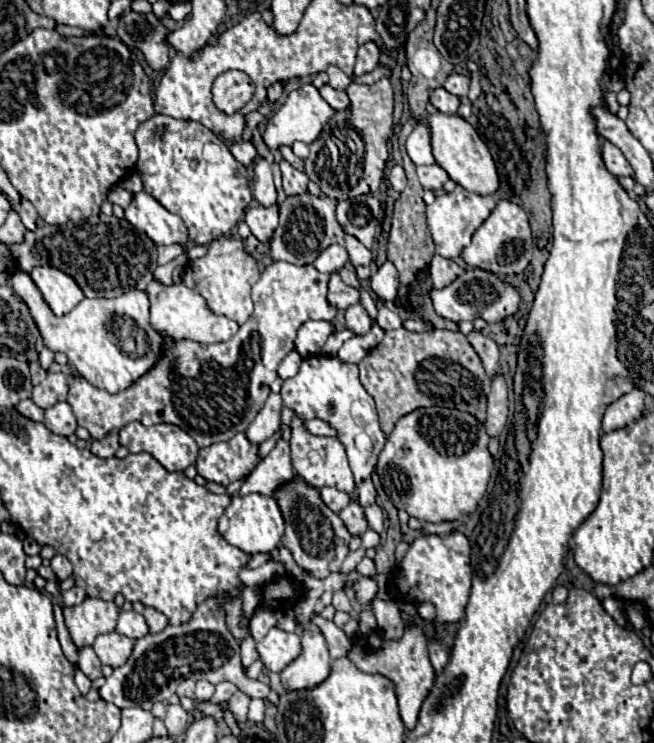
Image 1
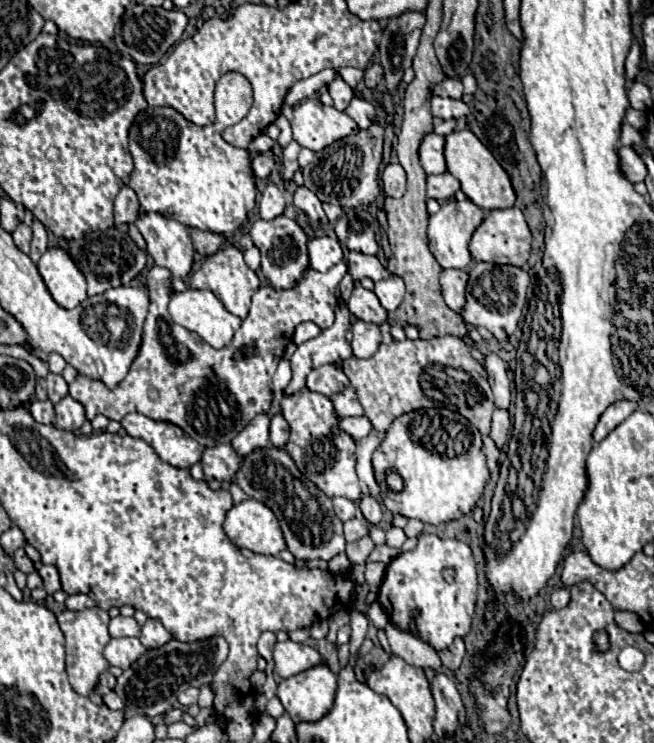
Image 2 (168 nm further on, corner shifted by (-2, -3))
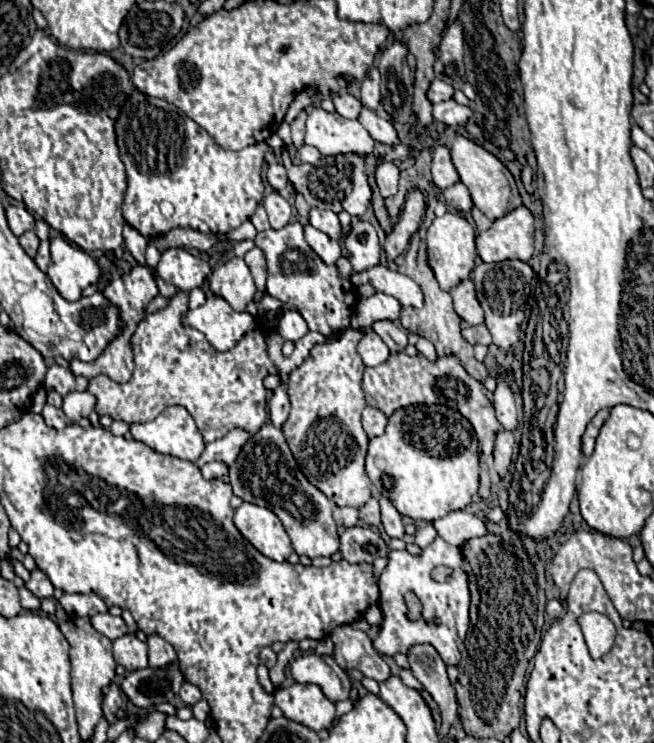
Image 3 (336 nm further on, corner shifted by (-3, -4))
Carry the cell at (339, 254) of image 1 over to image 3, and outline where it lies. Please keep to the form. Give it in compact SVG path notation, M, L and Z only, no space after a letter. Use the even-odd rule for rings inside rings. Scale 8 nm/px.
M311 224L305 226L305 240L321 256L325 264L335 264L341 256L341 244L337 240L331 240L325 232L313 228Z

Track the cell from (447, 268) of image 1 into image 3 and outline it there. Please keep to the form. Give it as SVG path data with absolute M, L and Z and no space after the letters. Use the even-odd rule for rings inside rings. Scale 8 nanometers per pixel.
M463 280L457 288L451 290L453 302L455 302L455 312L469 324L469 326L477 326L485 322L483 316L483 308L475 296L475 286L471 280Z

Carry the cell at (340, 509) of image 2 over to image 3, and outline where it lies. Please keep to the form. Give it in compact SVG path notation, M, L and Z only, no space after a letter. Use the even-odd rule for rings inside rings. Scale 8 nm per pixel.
M333 508L333 518L337 524L343 524L345 528L357 526L359 524L359 510L357 508Z

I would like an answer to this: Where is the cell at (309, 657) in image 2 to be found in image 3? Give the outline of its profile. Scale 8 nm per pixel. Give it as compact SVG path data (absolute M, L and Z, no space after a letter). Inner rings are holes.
M303 652L291 662L291 674L301 684L317 684L331 702L349 698L351 680L331 656Z

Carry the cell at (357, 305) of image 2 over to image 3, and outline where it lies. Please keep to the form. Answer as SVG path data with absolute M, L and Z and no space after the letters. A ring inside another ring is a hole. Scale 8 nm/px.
M375 322L373 330L381 336L381 340L389 346L391 352L403 352L407 346L407 334L397 328L393 322Z

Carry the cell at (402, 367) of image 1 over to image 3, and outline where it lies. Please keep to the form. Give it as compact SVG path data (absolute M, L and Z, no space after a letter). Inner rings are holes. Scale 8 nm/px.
M391 354L387 362L375 368L365 368L363 390L367 404L383 410L387 416L409 404L445 404L449 408L455 408L473 424L481 452L485 456L493 454L493 440L501 428L493 410L493 394L479 380L469 376L455 356L439 358L433 364L423 354L415 358L407 354Z

